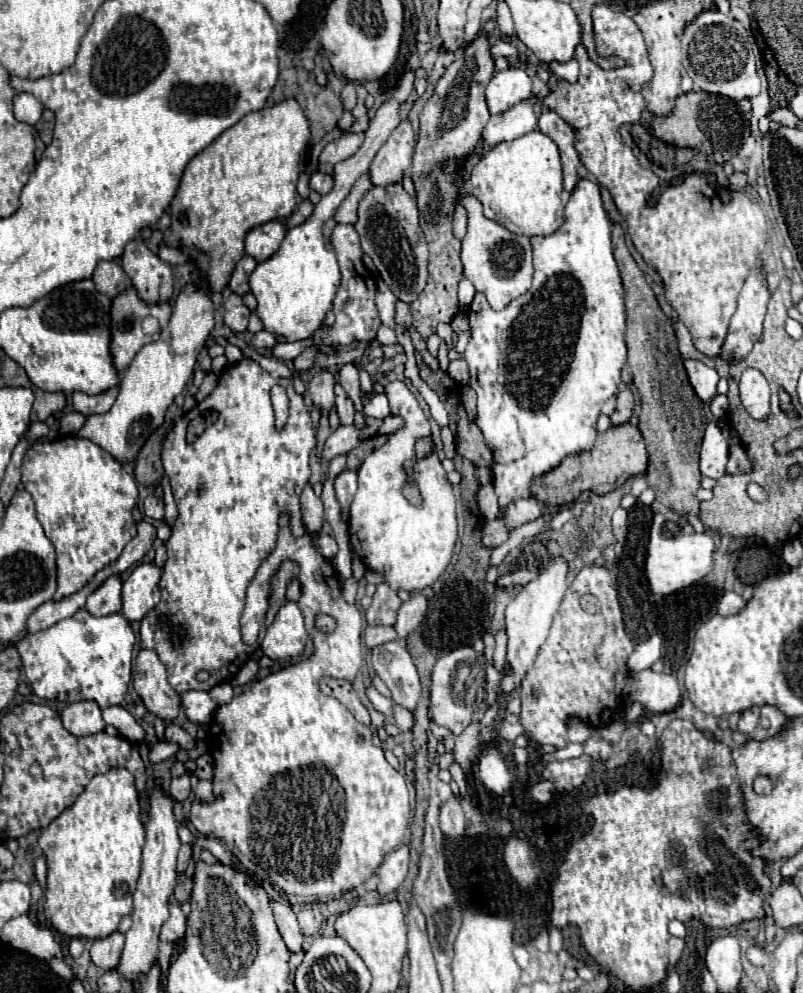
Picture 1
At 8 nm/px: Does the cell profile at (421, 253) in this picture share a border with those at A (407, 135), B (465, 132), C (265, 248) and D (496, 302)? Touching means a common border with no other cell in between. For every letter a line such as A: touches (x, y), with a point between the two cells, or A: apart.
A: touches (386, 185)
B: touches (427, 249)
C: apart
D: apart

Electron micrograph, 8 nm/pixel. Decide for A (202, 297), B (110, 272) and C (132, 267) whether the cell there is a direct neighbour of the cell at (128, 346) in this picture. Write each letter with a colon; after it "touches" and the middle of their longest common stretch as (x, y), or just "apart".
A: touches (133, 359)
B: touches (122, 291)
C: touches (145, 300)

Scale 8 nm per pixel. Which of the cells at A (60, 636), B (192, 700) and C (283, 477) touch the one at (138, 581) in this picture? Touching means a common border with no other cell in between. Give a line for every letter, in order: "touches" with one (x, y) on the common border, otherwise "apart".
A: touches (125, 617)
B: apart
C: touches (160, 587)

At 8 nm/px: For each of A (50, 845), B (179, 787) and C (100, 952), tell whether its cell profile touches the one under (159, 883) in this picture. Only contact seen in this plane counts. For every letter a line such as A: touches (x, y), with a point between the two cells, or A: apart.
A: touches (140, 868)
B: touches (171, 796)
C: touches (121, 952)

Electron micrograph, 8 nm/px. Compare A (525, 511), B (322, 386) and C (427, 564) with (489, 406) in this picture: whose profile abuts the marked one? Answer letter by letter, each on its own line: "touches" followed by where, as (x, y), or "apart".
A: touches (516, 499)
B: apart
C: apart

